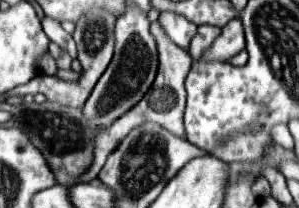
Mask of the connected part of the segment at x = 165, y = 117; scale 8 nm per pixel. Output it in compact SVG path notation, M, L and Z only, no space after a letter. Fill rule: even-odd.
M151 22L151 32L153 32L153 38L157 42L157 52L159 52L159 70L157 70L157 76L155 76L155 82L153 86L149 88L149 92L141 98L141 102L137 102L137 108L129 110L125 116L121 116L121 120L115 120L109 128L103 128L99 132L99 136L95 138L95 160L93 160L93 166L89 168L87 174L83 174L79 178L79 182L89 182L93 178L97 178L99 170L103 168L107 156L117 148L119 140L125 138L135 126L143 124L143 122L159 122L163 128L167 128L171 134L175 136L181 136L185 138L185 130L183 130L183 110L185 110L185 76L193 64L191 56L187 50L183 48L177 48L177 44L173 44L167 36L165 36L165 30L161 28L159 22Z

